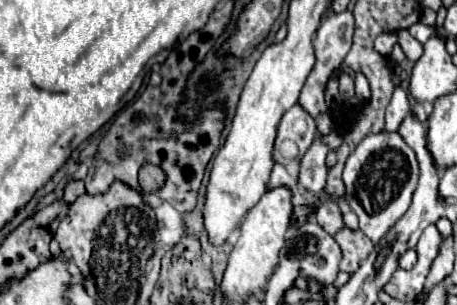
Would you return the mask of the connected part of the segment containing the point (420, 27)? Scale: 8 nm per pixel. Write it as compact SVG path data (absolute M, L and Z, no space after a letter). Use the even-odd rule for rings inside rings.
M419 21L419 23L415 23L415 25L411 25L411 27L409 27L409 33L411 33L419 43L425 43L429 37L433 37L433 35L435 35L435 33L439 33L439 31L433 31L431 27L427 27L425 23L421 23L421 21Z

